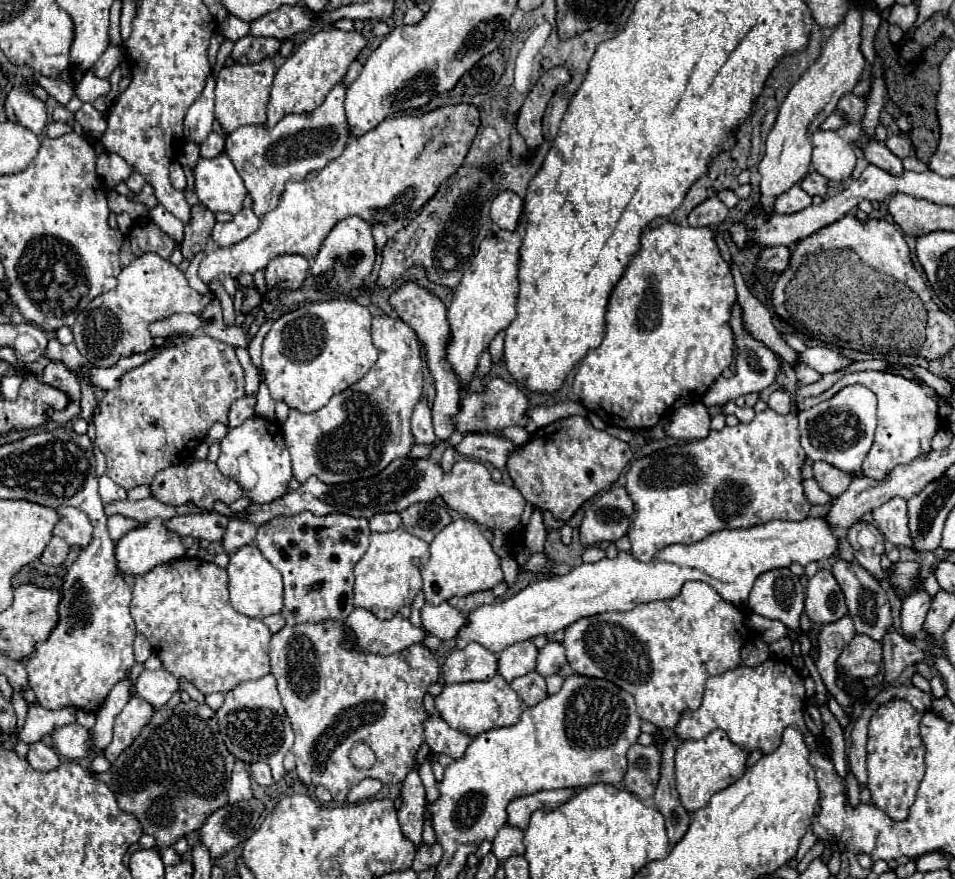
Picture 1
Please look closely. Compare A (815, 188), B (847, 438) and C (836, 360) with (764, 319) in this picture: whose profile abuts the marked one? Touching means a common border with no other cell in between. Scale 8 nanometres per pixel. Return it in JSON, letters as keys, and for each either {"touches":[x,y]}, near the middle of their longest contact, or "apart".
{"A":"apart","B":"apart","C":{"touches":[808,366]}}

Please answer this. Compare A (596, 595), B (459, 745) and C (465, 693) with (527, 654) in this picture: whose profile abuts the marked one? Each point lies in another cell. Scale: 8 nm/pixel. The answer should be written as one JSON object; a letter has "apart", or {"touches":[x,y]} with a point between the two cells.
{"A":{"touches":[513,644]},"B":"apart","C":{"touches":[504,678]}}

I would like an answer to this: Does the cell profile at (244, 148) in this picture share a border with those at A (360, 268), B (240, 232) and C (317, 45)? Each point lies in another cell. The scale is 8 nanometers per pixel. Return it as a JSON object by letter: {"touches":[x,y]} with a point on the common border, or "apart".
{"A":"apart","B":{"touches":[255,213]},"C":{"touches":[304,112]}}

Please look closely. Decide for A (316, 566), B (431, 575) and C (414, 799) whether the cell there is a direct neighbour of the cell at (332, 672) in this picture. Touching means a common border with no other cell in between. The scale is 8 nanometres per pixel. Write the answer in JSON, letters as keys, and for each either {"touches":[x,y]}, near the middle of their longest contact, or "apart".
{"A":{"touches":[314,622]},"B":"apart","C":{"touches":[407,774]}}

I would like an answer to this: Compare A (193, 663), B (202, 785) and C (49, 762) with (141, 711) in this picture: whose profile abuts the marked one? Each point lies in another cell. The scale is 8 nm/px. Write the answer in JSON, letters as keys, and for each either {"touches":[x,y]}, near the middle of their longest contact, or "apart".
{"A":"apart","B":{"touches":[135,737]},"C":"apart"}

